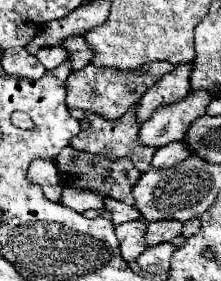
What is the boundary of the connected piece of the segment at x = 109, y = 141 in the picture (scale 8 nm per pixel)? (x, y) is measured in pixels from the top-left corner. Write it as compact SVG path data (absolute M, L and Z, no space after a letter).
M133 106L125 116L121 116L119 120L101 120L101 116L89 112L89 116L83 110L71 109L69 110L72 117L75 119L89 118L91 126L83 132L79 132L77 136L73 136L73 140L69 140L69 144L77 150L85 150L85 152L93 152L93 154L103 154L103 156L111 156L111 158L129 158L141 172L147 172L151 166L151 158L155 154L155 148L149 146L141 146L137 144L137 134L139 134L139 124L133 120L135 118L135 108Z

